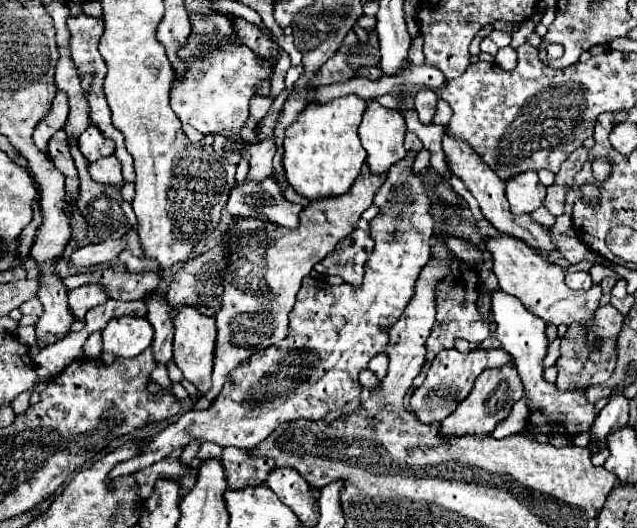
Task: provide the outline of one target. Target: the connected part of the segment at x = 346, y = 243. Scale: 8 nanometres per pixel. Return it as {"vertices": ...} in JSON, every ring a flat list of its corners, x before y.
{"vertices":[[356,228,348,238,344,238,334,254,320,260,314,270,320,274,338,274,344,282,360,286,364,278,364,264,374,248,374,240,368,232]]}

